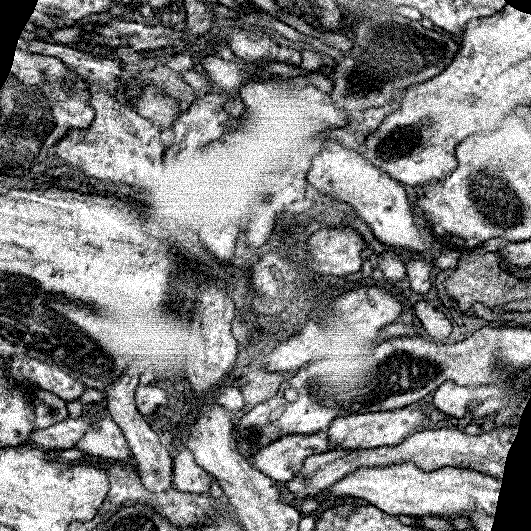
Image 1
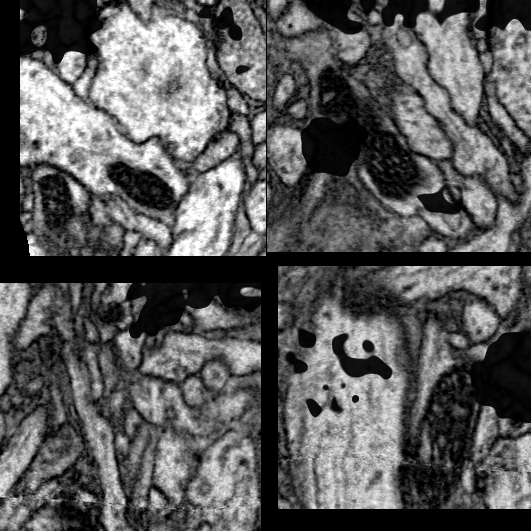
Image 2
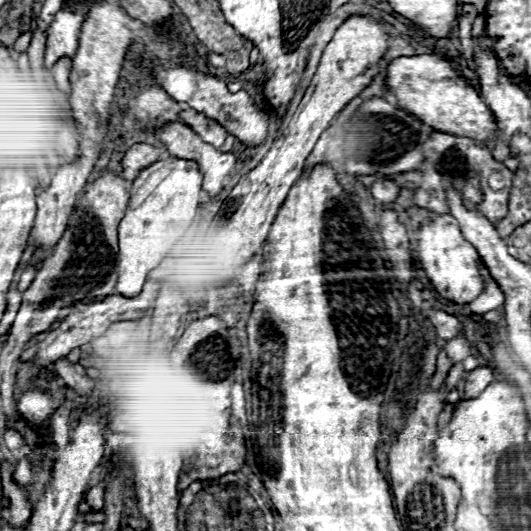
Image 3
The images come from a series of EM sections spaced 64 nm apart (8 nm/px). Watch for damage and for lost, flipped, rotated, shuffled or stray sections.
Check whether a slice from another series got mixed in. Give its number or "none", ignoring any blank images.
none

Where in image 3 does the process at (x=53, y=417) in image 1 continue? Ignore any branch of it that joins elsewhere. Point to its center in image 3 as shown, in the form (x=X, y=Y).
(x=477, y=381)

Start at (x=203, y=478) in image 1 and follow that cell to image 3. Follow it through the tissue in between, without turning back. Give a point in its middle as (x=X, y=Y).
(x=523, y=244)

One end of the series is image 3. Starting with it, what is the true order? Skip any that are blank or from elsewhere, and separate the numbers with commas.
3, 2, 1

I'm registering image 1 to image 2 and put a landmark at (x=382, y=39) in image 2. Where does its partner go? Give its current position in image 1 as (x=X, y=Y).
(x=453, y=431)

